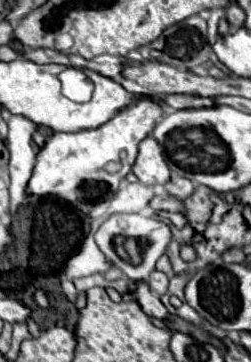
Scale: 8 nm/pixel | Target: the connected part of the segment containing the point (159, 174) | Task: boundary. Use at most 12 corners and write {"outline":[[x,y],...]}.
{"outline":[[153,136],[139,144],[133,174],[143,184],[165,184],[171,176]]}

